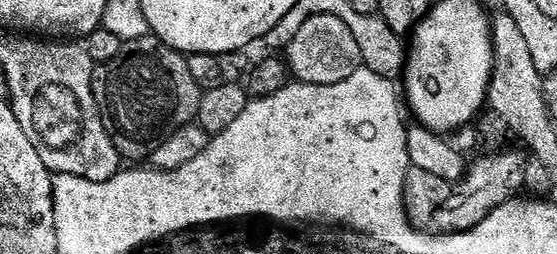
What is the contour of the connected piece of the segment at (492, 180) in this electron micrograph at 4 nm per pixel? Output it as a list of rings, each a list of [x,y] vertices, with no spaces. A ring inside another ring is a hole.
[[[511,150],[484,154],[484,159],[470,164],[469,170],[457,183],[433,177],[433,173],[425,173],[425,169],[412,167],[407,172],[405,202],[407,217],[415,230],[424,231],[427,235],[455,235],[459,231],[468,231],[481,225],[493,209],[516,198],[527,179],[528,156],[522,150]]]

